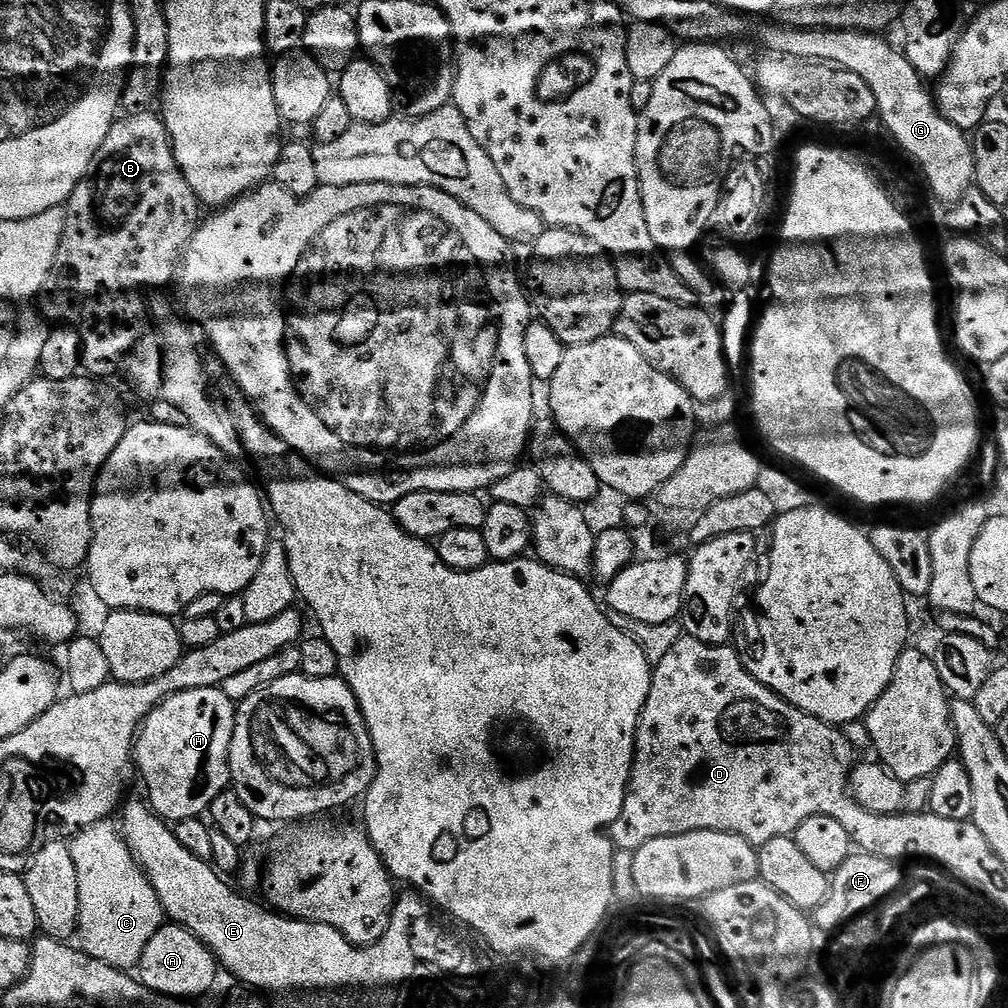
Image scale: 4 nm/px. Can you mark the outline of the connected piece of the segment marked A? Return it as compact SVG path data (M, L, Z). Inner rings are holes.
M165 923L163 928L150 938L138 965L138 979L151 992L159 996L171 996L174 1000L191 1001L191 996L204 996L216 984L218 961L211 948L181 924Z

